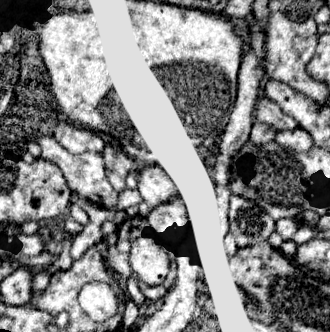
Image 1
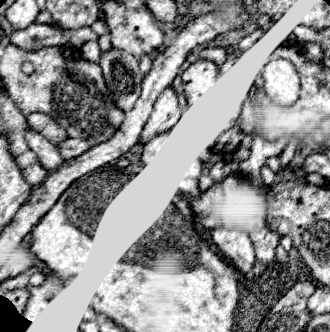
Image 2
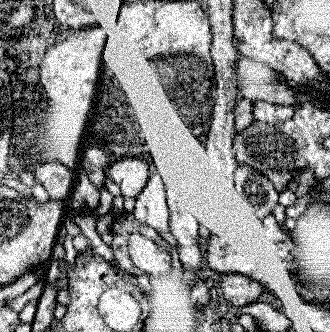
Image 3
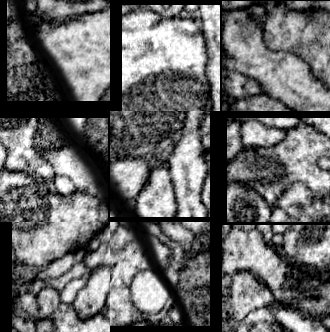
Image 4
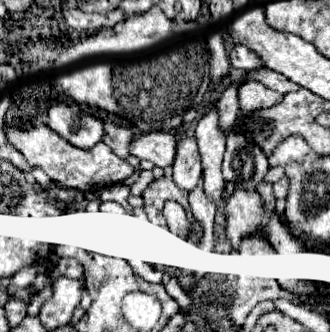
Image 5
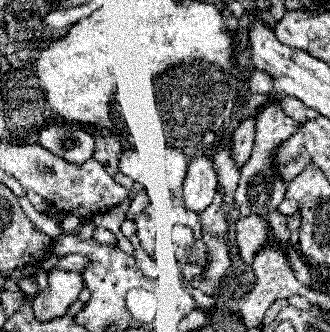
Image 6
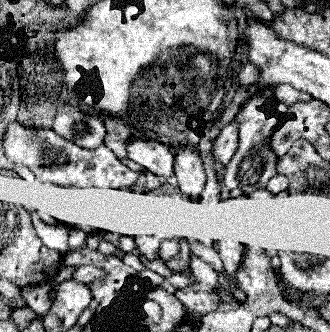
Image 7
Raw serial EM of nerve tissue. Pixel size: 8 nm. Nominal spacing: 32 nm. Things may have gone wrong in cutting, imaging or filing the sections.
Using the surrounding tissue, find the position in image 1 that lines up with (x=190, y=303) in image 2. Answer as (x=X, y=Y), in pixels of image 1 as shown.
(x=92, y=68)

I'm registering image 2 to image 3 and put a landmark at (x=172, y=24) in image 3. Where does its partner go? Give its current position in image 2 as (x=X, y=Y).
(x=63, y=253)

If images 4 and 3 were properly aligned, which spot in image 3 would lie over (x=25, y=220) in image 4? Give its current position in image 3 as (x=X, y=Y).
(x=4, y=228)

